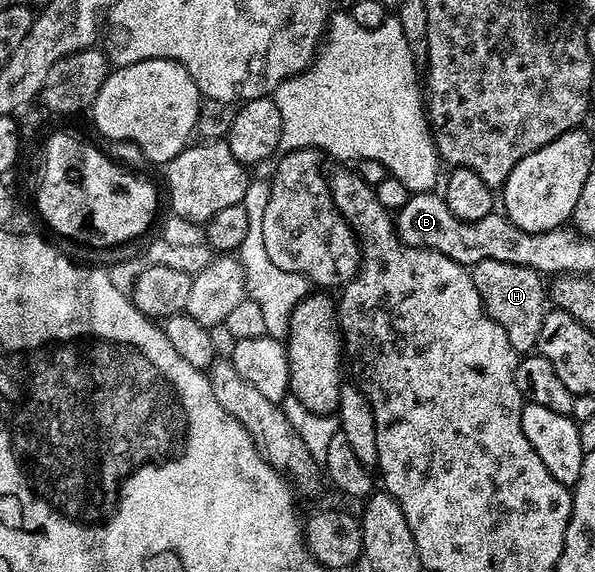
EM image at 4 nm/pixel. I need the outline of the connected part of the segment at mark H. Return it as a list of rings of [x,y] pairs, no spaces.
[[[481,261],[470,268],[471,280],[481,297],[487,315],[509,337],[509,345],[517,353],[531,353],[539,346],[541,321],[549,309],[549,295],[545,290],[542,274],[521,265],[509,265],[509,261]]]

